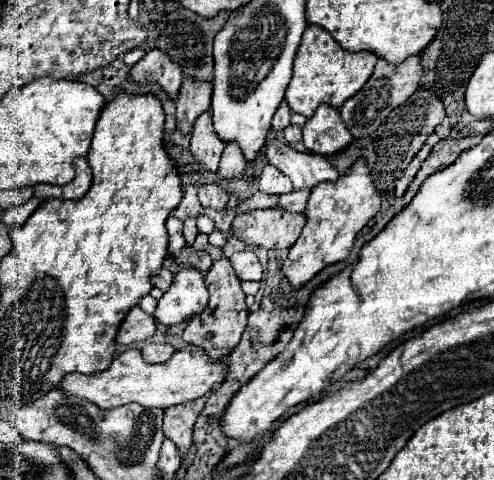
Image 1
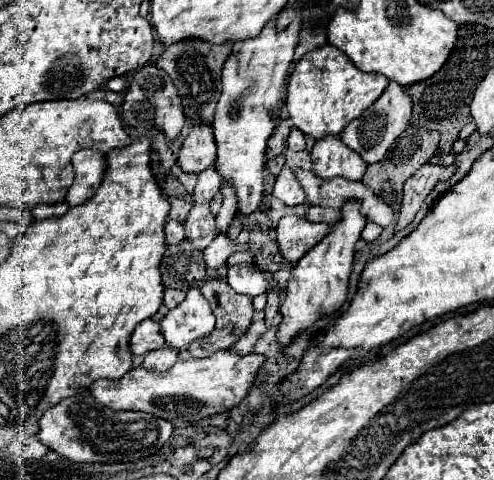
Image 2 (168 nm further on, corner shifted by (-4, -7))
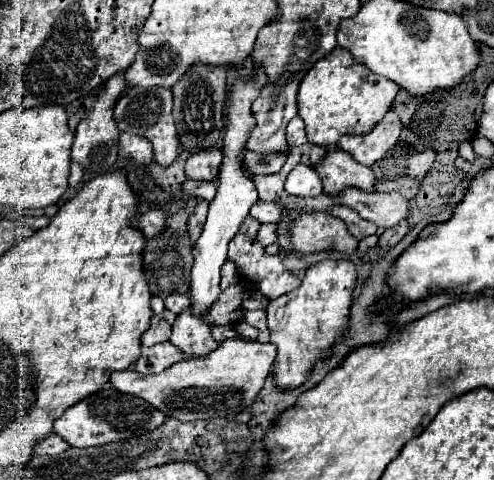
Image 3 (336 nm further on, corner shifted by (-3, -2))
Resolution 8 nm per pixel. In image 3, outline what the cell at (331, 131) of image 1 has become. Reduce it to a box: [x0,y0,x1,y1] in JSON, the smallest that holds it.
[313,146,375,196]

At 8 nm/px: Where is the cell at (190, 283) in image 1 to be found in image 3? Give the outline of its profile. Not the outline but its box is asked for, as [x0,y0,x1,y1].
[171,308,211,358]

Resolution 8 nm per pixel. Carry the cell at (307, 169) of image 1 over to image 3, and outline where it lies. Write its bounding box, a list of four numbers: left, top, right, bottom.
[337,188,409,228]

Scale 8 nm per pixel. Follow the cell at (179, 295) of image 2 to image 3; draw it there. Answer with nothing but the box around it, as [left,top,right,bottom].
[165,294,191,314]

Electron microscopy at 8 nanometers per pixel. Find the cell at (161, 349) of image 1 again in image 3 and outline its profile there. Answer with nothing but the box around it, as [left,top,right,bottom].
[135,342,183,374]

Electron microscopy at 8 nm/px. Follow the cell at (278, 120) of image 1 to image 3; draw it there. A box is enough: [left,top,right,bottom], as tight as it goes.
[243,152,287,174]

